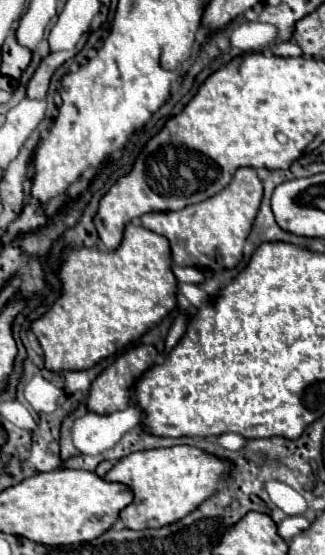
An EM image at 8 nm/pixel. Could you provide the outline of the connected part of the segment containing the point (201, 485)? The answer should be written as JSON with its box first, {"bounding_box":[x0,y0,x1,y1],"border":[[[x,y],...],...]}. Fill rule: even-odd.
{"bounding_box":[104,445,232,529],"border":[[[176,445],[166,449],[146,449],[122,457],[104,477],[106,481],[120,481],[132,487],[134,501],[120,513],[120,521],[128,529],[164,527],[194,511],[202,501],[216,493],[224,475],[232,471],[232,463],[214,457],[198,447]]]}

